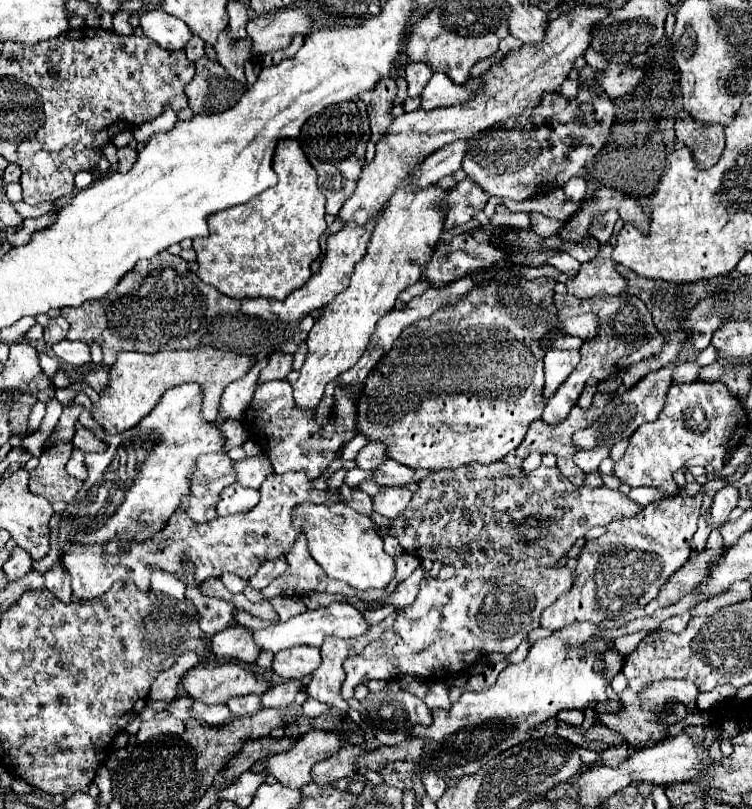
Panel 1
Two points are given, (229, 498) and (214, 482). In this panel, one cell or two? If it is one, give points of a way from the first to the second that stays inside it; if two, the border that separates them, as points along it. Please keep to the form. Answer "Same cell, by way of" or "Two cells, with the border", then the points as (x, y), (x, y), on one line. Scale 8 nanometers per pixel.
Two cells, with the border (217, 516), (216, 503), (219, 501), (220, 493), (226, 487), (229, 487), (230, 485), (233, 485), (235, 482), (237, 482)

